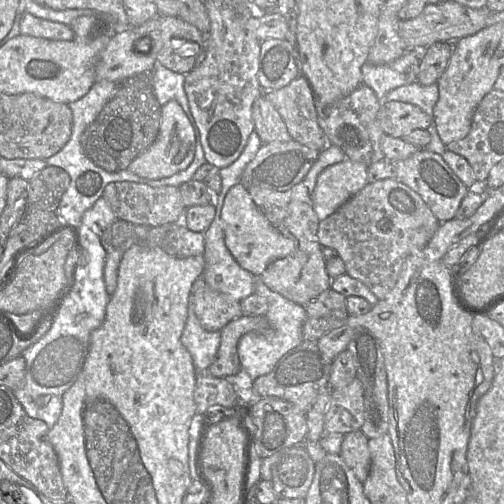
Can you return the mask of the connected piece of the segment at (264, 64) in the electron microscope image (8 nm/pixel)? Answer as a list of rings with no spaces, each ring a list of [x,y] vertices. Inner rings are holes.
[[[287,39],[261,41],[258,81],[263,91],[283,88],[299,75],[295,43]]]

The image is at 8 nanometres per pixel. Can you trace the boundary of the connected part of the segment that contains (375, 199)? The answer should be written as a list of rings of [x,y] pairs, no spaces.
[[[393,177],[378,180],[373,183],[367,183],[365,187],[363,187],[359,192],[357,192],[354,196],[347,200],[343,205],[341,205],[334,213],[319,222],[317,236],[322,246],[333,248],[339,253],[342,260],[344,261],[346,273],[364,283],[378,298],[378,300],[381,300],[385,298],[394,288],[406,258],[412,252],[423,250],[433,237],[439,225],[440,221],[435,217],[435,215],[432,213],[429,206],[424,202],[422,197],[410,187]]]

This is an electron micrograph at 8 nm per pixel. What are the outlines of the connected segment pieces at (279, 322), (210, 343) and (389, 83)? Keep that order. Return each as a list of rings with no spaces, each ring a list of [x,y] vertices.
[[[260,277],[255,279],[254,293],[266,298],[268,301],[266,317],[272,327],[272,331],[264,334],[249,332],[244,334],[238,342],[237,350],[241,368],[249,374],[253,381],[270,373],[275,364],[286,353],[303,342],[302,327],[308,318],[304,307],[269,289]]]
[[[192,288],[181,342],[190,353],[197,372],[208,370],[215,361],[221,344],[221,331],[210,332],[200,324],[193,308]]]
[[[406,50],[397,60],[385,65],[373,65],[367,61],[362,66],[362,83],[375,92],[381,104],[386,101],[406,102],[418,106],[427,115],[433,117],[433,109],[439,98],[438,85],[419,84],[417,81],[419,66],[420,53],[415,50]]]

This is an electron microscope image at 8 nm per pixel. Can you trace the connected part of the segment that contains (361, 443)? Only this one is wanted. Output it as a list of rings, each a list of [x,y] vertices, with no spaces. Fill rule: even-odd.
[[[357,430],[345,434],[341,444],[340,456],[361,483],[364,483],[370,471],[368,440],[369,438]]]

